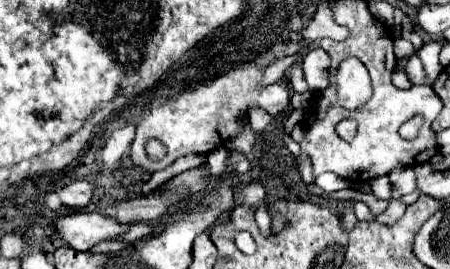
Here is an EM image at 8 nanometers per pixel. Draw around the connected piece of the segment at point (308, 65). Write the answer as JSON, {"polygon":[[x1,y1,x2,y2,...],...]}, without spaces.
{"polygon":[[313,49,303,57,301,63,303,71,305,71,305,79,311,87,311,91,315,95,319,95,319,91,327,89,329,85,329,69,331,69,331,59,323,49]]}

